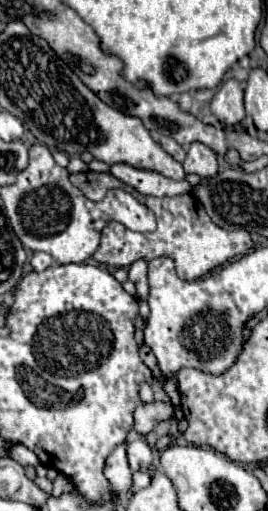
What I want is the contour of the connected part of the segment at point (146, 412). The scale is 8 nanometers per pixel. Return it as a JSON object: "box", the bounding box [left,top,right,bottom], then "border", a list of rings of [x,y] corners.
{"box":[134,402,174,434],"border":[[[150,402],[140,404],[134,410],[134,422],[138,434],[148,434],[160,420],[170,420],[174,414],[174,406],[168,402]]]}

